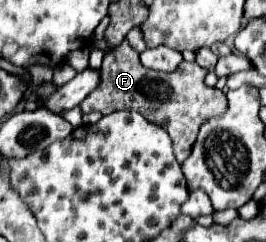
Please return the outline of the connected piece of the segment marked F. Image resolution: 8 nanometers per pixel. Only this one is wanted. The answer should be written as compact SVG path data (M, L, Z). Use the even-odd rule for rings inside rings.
M126 38L118 47L106 51L100 71L102 71L102 83L80 103L82 113L100 111L102 115L106 115L120 109L128 109L128 111L134 109L142 113L150 123L156 123L168 131L174 143L174 155L180 163L188 159L192 151L192 143L196 141L196 135L200 131L200 125L228 111L226 93L222 89L208 87L204 83L204 77L208 75L204 67L200 67L198 63L182 61L180 67L170 73L150 71L140 63L138 51L130 47Z

